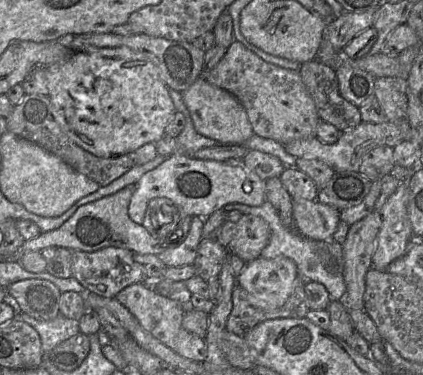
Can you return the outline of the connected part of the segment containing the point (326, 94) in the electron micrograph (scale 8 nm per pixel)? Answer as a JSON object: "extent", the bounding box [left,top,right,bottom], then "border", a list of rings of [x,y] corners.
{"extent":[300,59,362,131],"border":[[[313,59],[301,65],[300,75],[322,121],[341,131],[362,122],[359,108],[341,95],[335,68]]]}

